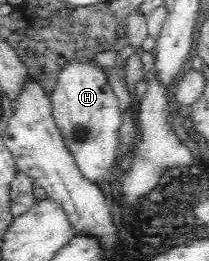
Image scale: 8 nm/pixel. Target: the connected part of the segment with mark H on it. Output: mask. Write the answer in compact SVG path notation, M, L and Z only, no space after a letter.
M72 60L68 66L64 66L60 70L56 86L48 94L51 102L51 115L55 120L55 125L64 137L68 150L72 153L80 174L88 182L93 182L94 184L97 184L101 179L107 178L115 163L117 155L117 132L121 123L120 104L114 93L112 93L110 85L106 83L105 71L99 70L93 61L79 62Z

